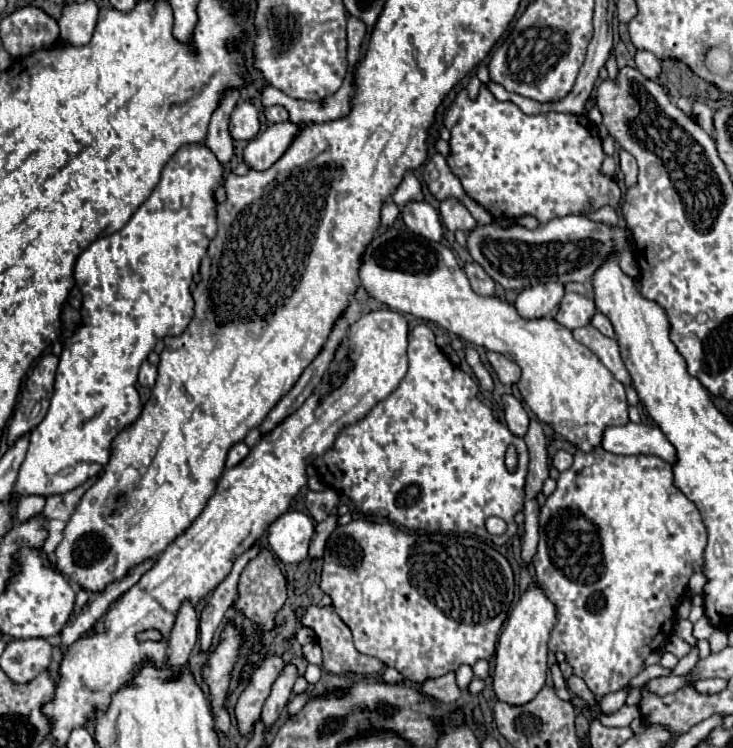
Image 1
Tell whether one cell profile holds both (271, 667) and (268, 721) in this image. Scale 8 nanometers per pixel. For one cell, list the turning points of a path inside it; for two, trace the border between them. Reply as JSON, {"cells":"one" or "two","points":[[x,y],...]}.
{"cells":"two","points":[[260,719],[263,705],[269,698],[270,690],[273,688],[274,682],[279,678],[279,675],[281,675],[282,670],[285,669],[286,664]]}

